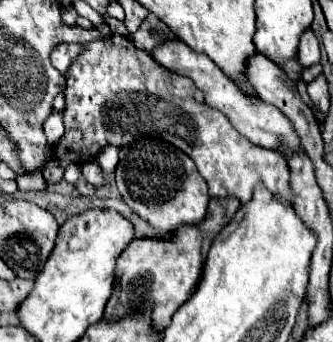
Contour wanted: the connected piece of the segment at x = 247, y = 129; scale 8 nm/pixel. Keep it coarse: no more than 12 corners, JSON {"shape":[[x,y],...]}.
{"shape":[[174,39],[152,49],[162,67],[190,77],[254,145],[300,147],[276,107],[252,103],[208,55]]}

